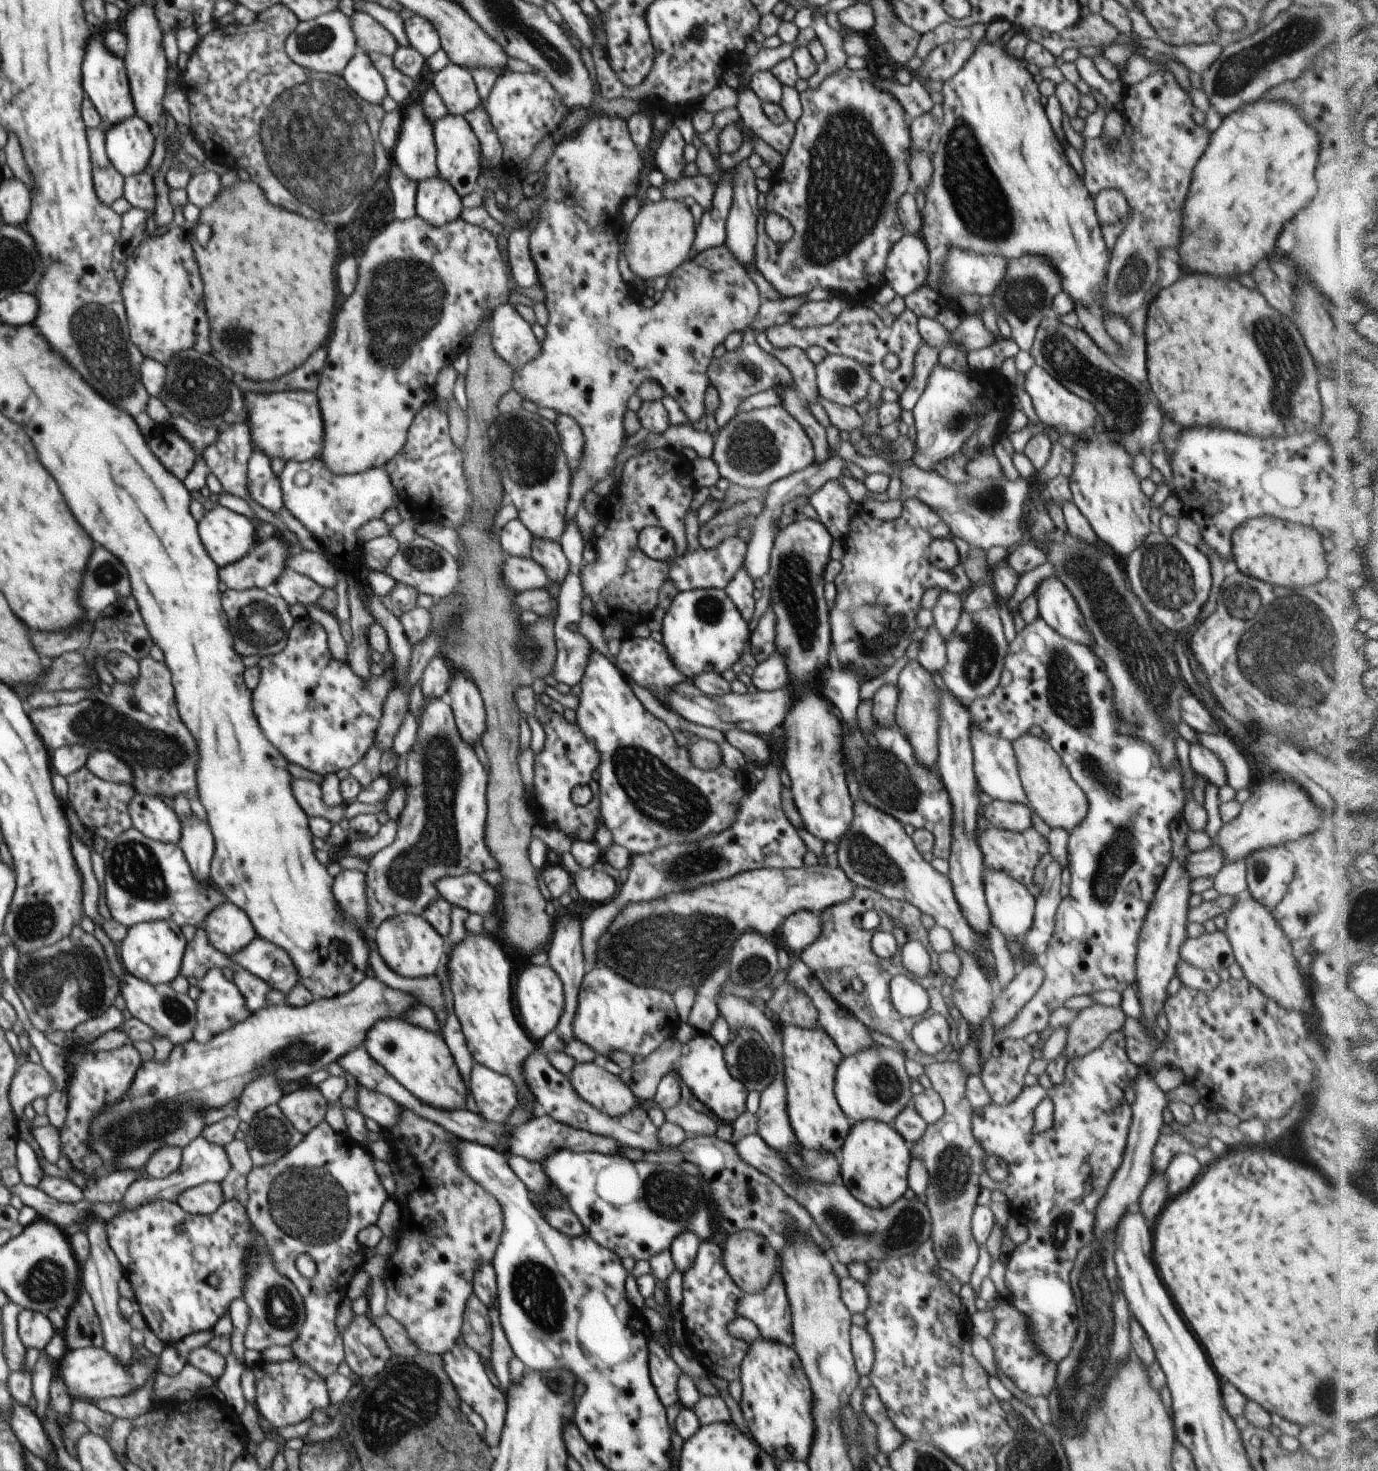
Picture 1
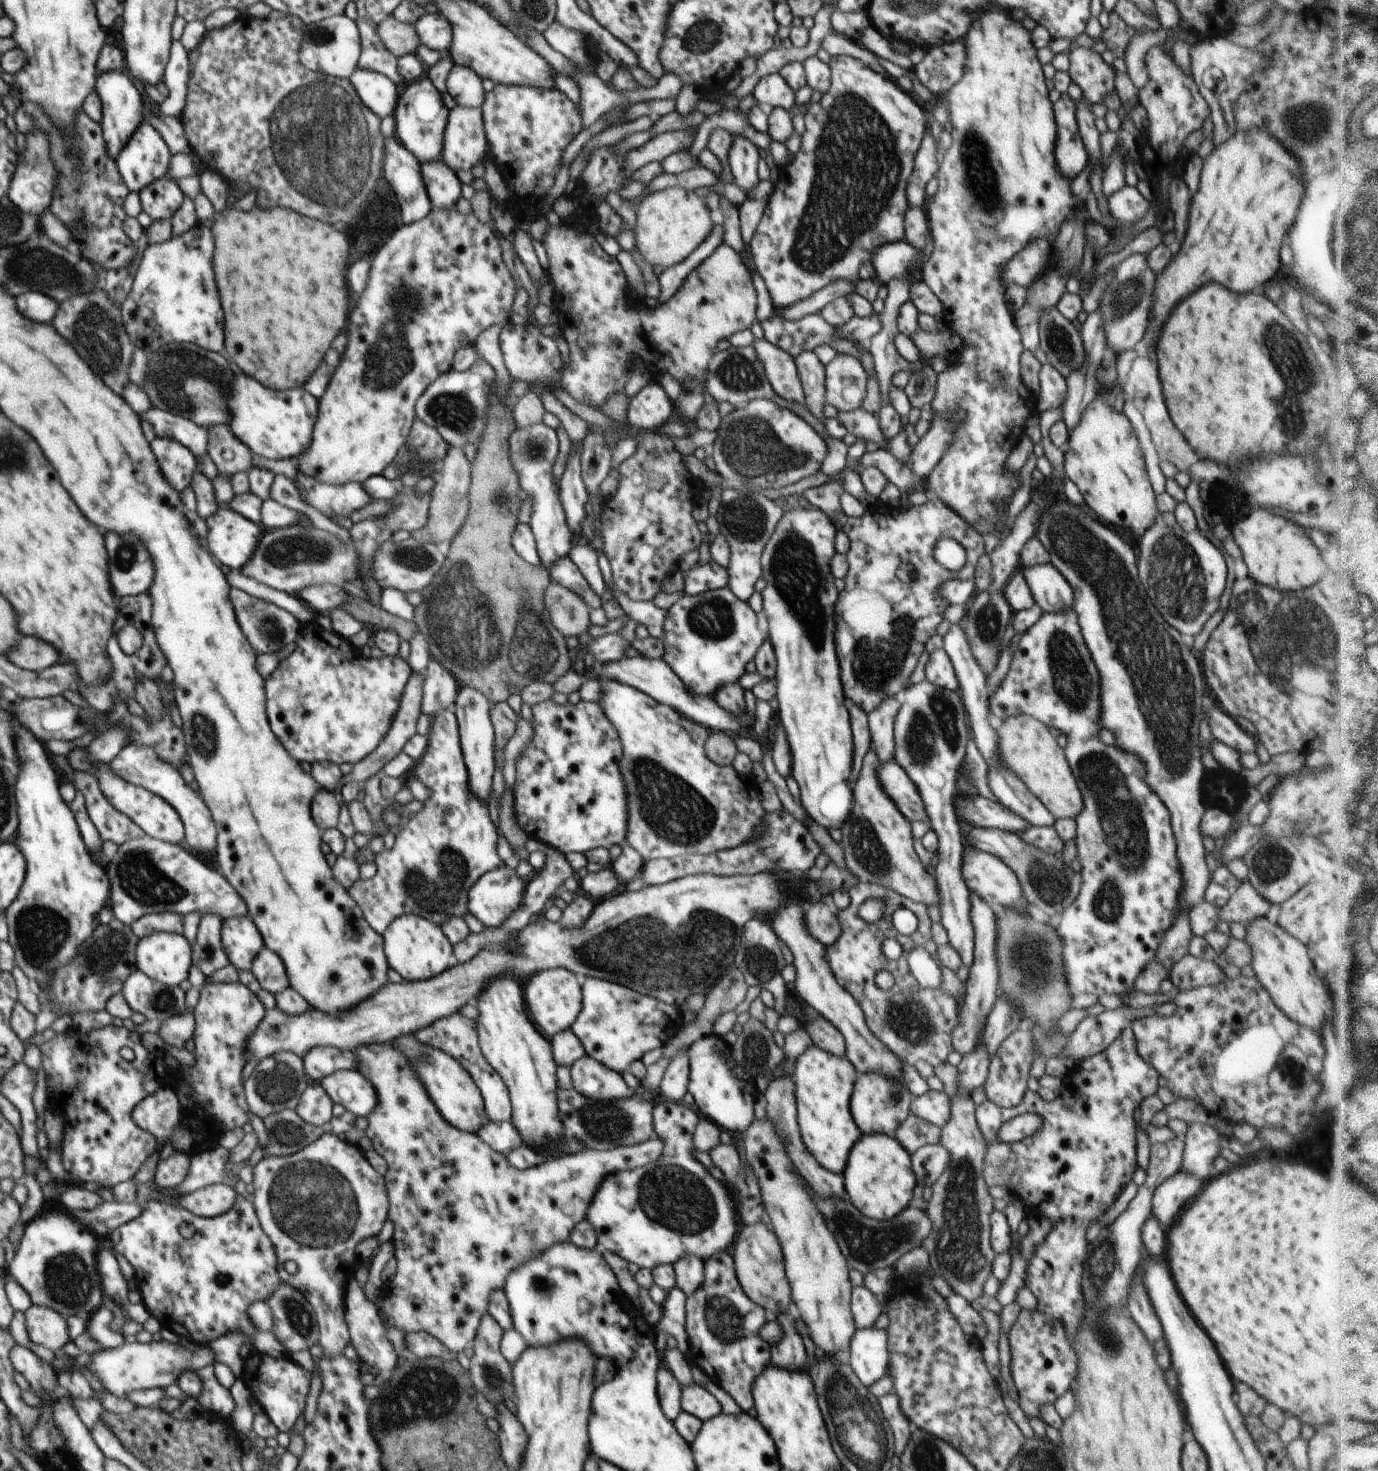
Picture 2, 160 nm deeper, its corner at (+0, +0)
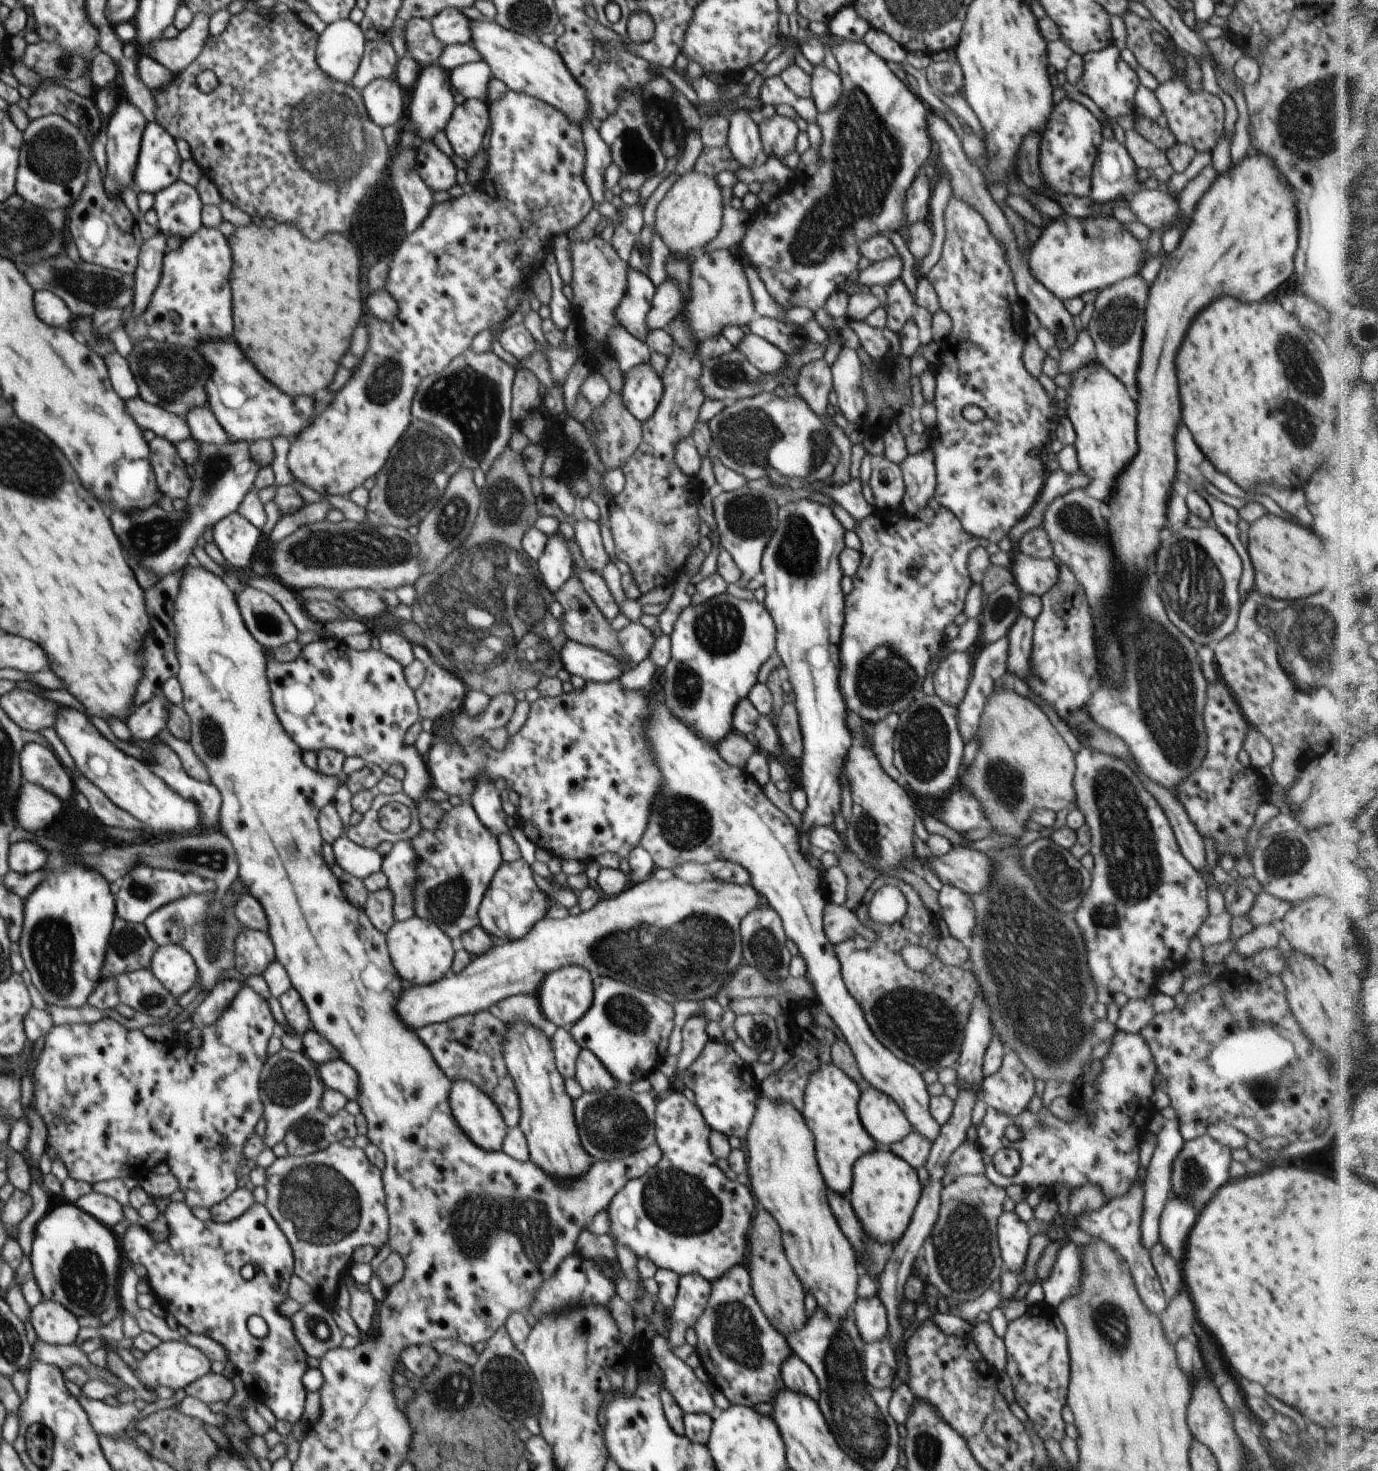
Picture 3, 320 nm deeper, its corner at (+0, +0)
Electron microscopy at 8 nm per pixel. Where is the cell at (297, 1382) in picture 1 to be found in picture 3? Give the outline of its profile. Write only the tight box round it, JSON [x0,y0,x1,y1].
[119,1201,309,1428]

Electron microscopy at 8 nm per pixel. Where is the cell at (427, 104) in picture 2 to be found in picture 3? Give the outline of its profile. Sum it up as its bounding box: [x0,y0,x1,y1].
[402,63,455,143]

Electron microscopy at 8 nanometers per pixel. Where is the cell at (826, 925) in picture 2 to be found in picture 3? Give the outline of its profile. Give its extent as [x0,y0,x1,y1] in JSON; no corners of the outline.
[823,901,867,945]

